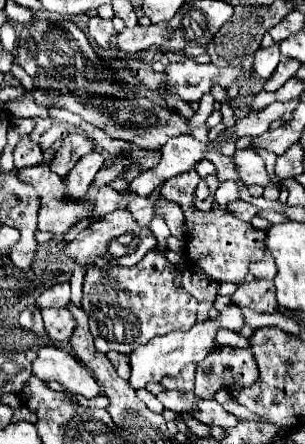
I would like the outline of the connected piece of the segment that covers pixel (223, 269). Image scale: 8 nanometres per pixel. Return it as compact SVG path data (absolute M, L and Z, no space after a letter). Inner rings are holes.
M195 169L185 171L183 175L175 175L175 179L167 179L161 187L161 195L167 199L177 201L185 211L185 225L187 225L187 257L191 257L191 267L197 267L205 271L207 277L225 283L225 281L239 281L247 275L247 265L253 261L263 259L265 253L265 233L261 229L255 229L251 223L239 221L234 216L217 210L216 212L204 213L193 203L193 193L199 183L199 175Z

